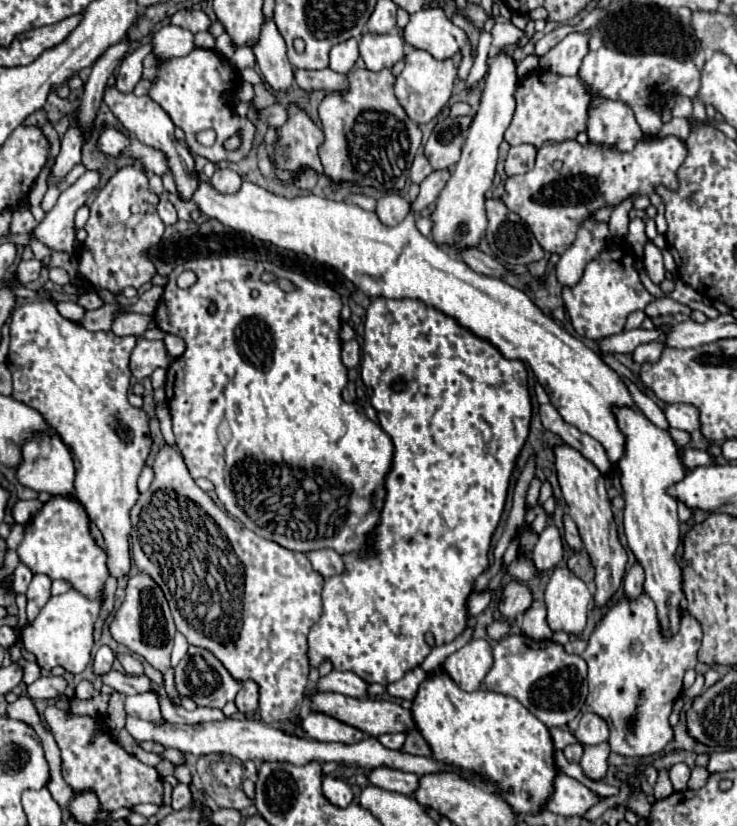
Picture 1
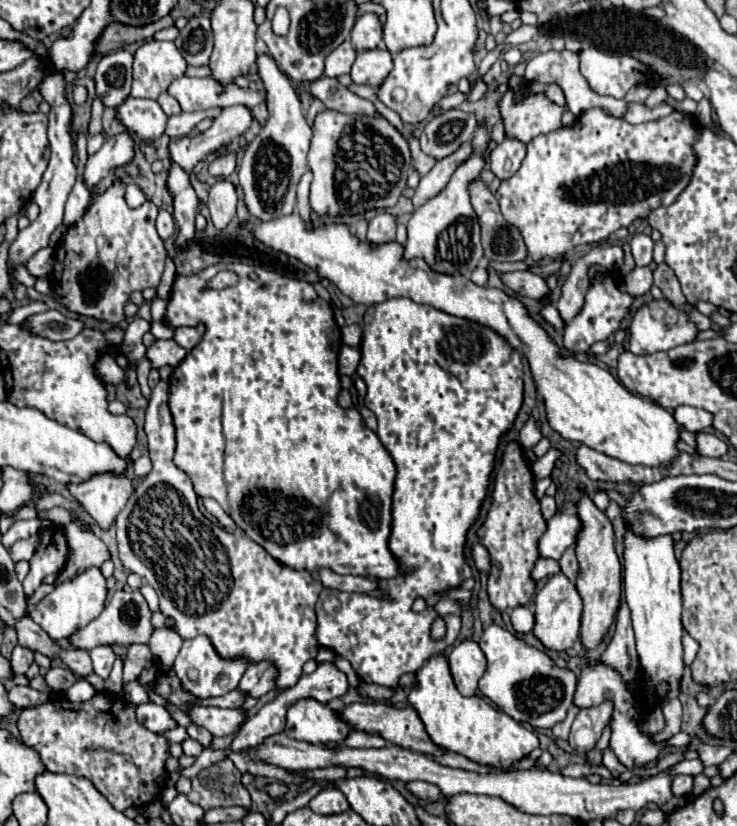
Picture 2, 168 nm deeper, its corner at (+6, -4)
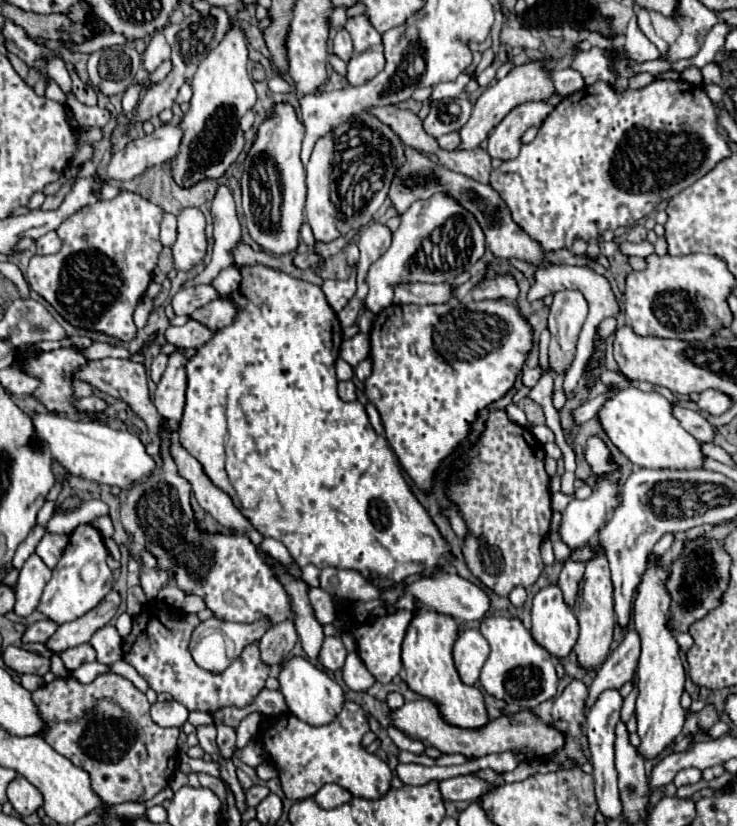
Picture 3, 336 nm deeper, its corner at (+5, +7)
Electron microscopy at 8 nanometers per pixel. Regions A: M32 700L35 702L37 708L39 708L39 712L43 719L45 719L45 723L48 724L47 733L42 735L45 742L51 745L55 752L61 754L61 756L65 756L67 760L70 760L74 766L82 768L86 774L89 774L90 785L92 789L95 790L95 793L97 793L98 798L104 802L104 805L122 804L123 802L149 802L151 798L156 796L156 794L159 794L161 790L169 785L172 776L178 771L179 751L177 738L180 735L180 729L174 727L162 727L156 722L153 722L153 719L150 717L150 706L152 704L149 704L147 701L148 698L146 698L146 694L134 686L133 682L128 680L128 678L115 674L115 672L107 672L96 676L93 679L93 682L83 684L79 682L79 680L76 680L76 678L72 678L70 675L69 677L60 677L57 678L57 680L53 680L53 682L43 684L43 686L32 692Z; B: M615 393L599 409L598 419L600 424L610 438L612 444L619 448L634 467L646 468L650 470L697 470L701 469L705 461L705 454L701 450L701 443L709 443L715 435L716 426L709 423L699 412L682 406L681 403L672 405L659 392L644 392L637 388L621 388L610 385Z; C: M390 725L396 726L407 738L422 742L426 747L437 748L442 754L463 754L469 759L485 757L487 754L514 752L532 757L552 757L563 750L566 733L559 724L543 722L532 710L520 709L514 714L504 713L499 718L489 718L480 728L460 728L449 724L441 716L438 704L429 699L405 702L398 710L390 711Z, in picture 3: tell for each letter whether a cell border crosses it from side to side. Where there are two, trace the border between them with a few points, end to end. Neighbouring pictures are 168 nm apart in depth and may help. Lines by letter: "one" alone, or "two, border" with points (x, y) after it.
A: one
B: two, border (672, 405), (671, 413), (676, 420), (702, 442)
C: one

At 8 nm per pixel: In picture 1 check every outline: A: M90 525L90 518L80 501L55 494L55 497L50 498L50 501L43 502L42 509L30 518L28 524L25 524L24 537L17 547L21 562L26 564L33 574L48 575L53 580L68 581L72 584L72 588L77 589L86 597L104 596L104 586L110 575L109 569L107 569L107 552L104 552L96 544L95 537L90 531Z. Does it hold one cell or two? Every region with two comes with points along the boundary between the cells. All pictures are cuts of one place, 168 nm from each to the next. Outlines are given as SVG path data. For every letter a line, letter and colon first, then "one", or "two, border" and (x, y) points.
A: one

